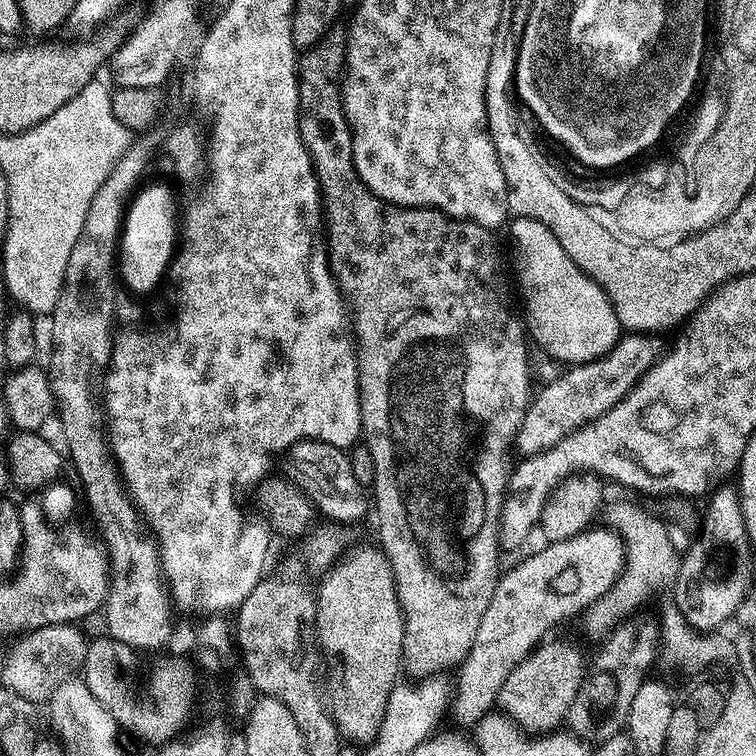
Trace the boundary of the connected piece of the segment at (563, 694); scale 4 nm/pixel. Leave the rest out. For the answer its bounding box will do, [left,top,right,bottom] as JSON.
[498,638,586,734]

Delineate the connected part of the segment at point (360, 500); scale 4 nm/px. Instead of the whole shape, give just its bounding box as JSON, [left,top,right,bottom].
[282,440,370,526]

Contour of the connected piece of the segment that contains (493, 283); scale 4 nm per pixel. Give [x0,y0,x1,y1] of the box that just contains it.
[296,26,530,682]

